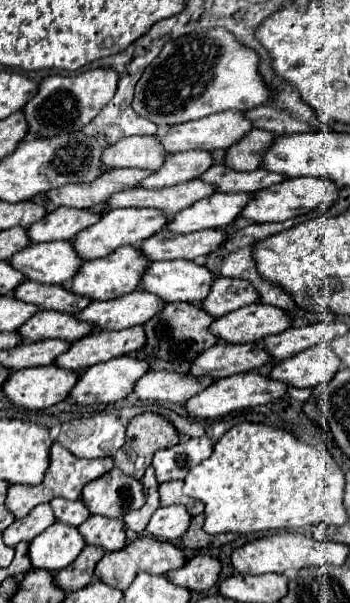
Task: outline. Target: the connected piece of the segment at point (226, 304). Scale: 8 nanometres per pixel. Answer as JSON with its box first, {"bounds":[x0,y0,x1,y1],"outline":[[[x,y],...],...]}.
{"bounds":[203,278,259,318],"outline":[[[217,278],[209,296],[203,300],[203,310],[219,318],[257,300],[259,300],[259,292],[251,286],[251,282],[235,280],[235,278]]]}

